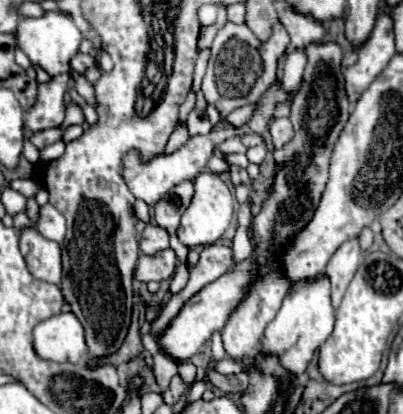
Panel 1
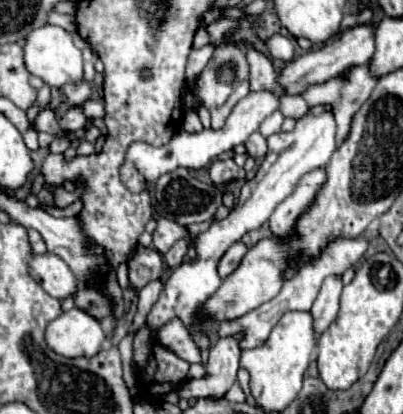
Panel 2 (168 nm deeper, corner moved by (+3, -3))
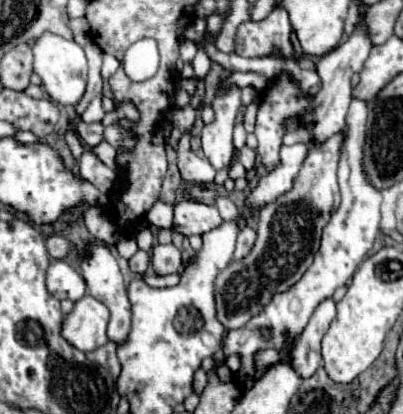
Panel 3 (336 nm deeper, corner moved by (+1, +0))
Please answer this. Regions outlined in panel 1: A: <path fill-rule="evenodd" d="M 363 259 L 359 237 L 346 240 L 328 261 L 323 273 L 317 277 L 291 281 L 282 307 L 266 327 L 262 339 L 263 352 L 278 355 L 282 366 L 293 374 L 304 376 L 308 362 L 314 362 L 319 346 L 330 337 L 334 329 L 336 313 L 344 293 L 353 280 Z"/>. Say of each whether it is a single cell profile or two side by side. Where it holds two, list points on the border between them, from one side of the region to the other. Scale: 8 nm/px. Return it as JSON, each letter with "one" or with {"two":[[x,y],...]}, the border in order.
{"A":{"two":[[325,270],[330,284],[331,304],[334,309]]}}

